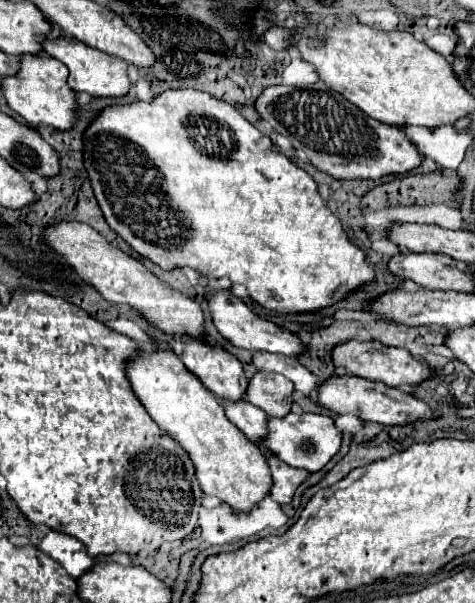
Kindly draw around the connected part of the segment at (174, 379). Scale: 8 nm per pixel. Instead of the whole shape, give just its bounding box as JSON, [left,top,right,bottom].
[127,350,271,514]

